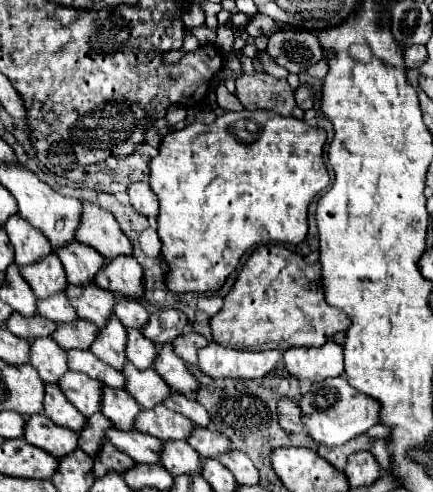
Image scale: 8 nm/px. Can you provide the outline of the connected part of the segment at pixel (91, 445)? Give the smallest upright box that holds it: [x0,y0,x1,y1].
[78,413,112,457]

